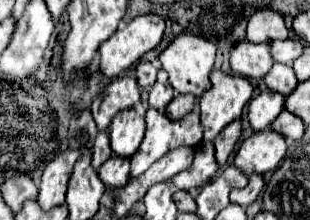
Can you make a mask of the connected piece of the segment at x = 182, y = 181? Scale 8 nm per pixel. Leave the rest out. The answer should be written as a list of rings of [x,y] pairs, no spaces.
[[[203,141],[197,147],[195,161],[193,161],[191,169],[175,175],[171,179],[171,183],[177,189],[187,189],[187,191],[197,189],[197,187],[203,187],[207,181],[211,181],[215,177],[217,169],[219,169],[219,165],[217,165],[217,159],[215,159],[215,147],[213,147],[211,141]]]

